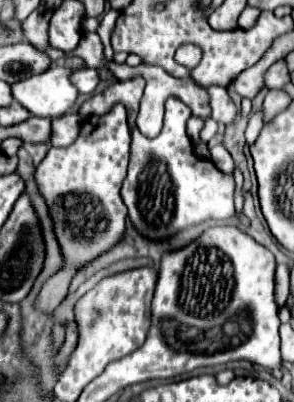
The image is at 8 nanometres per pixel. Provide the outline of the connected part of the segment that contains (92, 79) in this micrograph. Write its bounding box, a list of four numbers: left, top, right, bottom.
[71,66,99,94]

